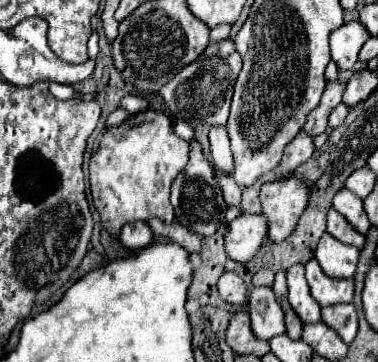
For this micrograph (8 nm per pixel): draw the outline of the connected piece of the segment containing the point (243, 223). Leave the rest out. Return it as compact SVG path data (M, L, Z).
M242 213L234 219L226 233L226 253L238 263L252 261L268 239L268 221L264 213Z

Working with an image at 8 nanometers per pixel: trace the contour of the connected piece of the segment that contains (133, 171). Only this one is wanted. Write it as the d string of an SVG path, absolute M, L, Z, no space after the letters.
M147 109L130 115L118 127L110 127L102 135L100 147L92 155L88 167L94 207L98 209L106 231L116 237L120 235L120 229L132 221L174 221L170 187L184 169L188 154L188 141L176 135L171 119L162 112Z

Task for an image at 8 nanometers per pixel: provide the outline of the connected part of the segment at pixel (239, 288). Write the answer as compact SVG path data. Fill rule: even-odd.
M224 271L218 279L218 291L224 301L234 305L246 305L248 303L248 287L242 281L242 277L234 271Z

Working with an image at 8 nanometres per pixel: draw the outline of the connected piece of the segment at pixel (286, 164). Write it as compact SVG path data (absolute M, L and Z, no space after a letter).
M298 133L284 149L284 157L280 161L280 175L288 177L298 165L302 165L306 159L312 157L314 153L314 139L306 133Z

